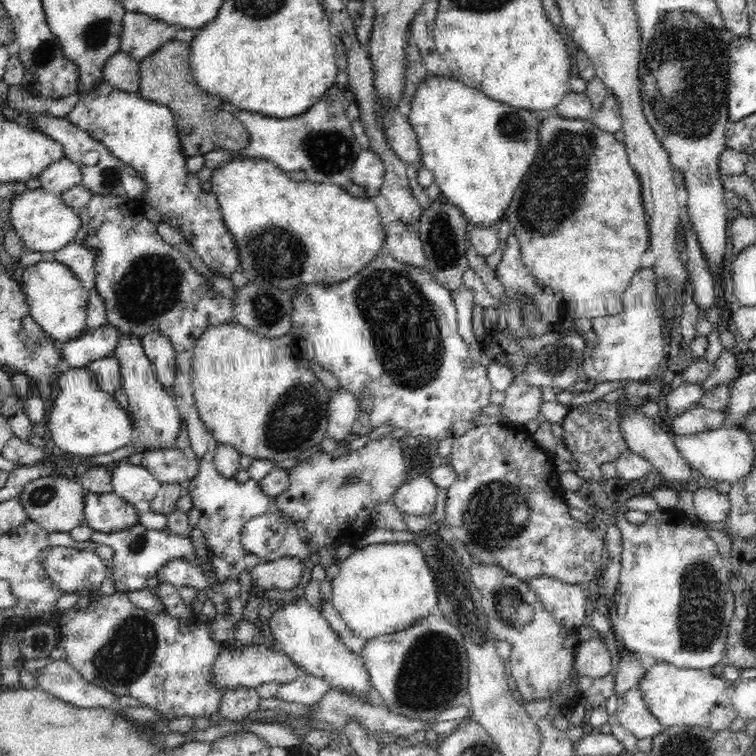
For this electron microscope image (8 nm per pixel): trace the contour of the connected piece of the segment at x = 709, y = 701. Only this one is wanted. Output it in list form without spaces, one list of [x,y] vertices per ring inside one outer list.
[[[657,662],[648,668],[644,678],[638,682],[637,690],[663,729],[679,725],[700,726],[712,733],[720,733],[729,729],[737,718],[727,694],[730,685],[726,678],[717,678],[710,669],[682,669]]]

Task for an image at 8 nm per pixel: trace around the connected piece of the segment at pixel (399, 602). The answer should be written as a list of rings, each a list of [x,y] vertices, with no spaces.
[[[378,543],[358,548],[339,563],[339,572],[331,581],[334,608],[340,611],[348,627],[364,640],[404,630],[437,612],[438,583],[431,565],[424,557],[424,551],[414,543]]]

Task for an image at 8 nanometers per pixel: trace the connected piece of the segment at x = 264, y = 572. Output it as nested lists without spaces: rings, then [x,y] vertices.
[[[295,556],[266,560],[251,570],[253,584],[257,590],[289,589],[297,584],[303,573],[303,561]]]

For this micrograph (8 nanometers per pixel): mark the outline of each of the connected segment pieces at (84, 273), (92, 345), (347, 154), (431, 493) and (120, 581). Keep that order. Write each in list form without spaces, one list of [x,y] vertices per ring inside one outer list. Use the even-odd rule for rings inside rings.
[[[73,241],[63,250],[54,253],[51,258],[68,266],[87,290],[95,286],[97,254],[93,250],[89,250]]]
[[[107,326],[87,330],[79,337],[63,343],[64,362],[71,368],[86,367],[91,362],[114,355],[120,332]]]
[[[337,85],[324,94],[324,97],[302,114],[292,118],[280,119],[265,117],[260,113],[242,110],[232,104],[222,104],[222,108],[243,122],[250,135],[248,146],[240,151],[212,151],[203,155],[204,166],[214,170],[232,159],[254,158],[273,162],[284,172],[302,170],[306,180],[315,184],[336,184],[350,195],[364,197],[365,190],[353,183],[351,170],[355,158],[362,150],[356,136],[352,133],[352,121],[346,115],[349,102],[344,97],[344,89]]]
[[[418,476],[401,484],[390,501],[407,515],[430,516],[434,512],[437,492],[438,487],[429,476]]]
[[[138,522],[136,526],[118,533],[94,531],[92,542],[108,545],[114,549],[112,560],[113,586],[118,593],[138,592],[147,588],[146,580],[157,576],[160,568],[173,558],[194,559],[194,545],[189,536],[174,534],[167,526],[162,530],[146,529]]]

